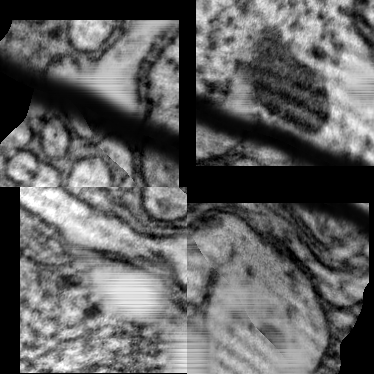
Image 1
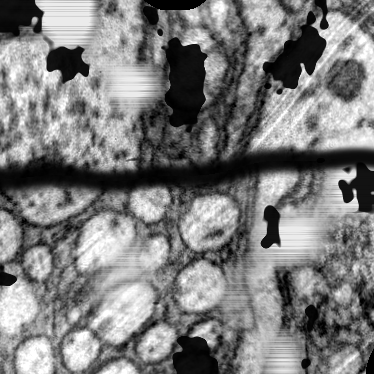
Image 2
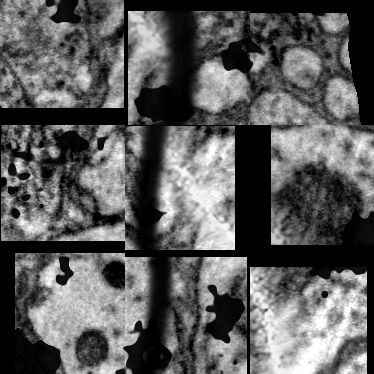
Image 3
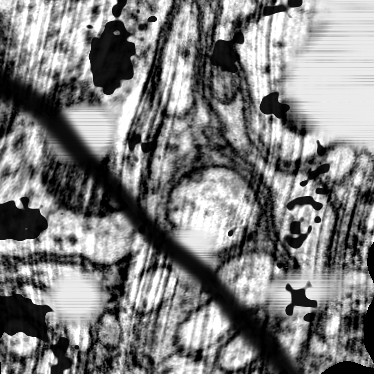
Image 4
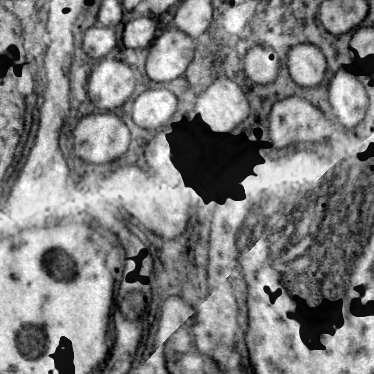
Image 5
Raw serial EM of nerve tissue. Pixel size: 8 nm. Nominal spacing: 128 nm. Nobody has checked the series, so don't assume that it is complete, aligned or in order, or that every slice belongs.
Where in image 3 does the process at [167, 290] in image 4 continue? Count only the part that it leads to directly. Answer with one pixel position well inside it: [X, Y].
[219, 85]

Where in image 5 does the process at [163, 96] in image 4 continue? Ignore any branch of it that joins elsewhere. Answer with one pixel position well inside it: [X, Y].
[216, 303]

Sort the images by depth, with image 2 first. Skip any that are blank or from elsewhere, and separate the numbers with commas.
2, 1, 3, 5, 4

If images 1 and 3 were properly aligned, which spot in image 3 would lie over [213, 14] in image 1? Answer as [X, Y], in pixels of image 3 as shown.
[352, 158]

